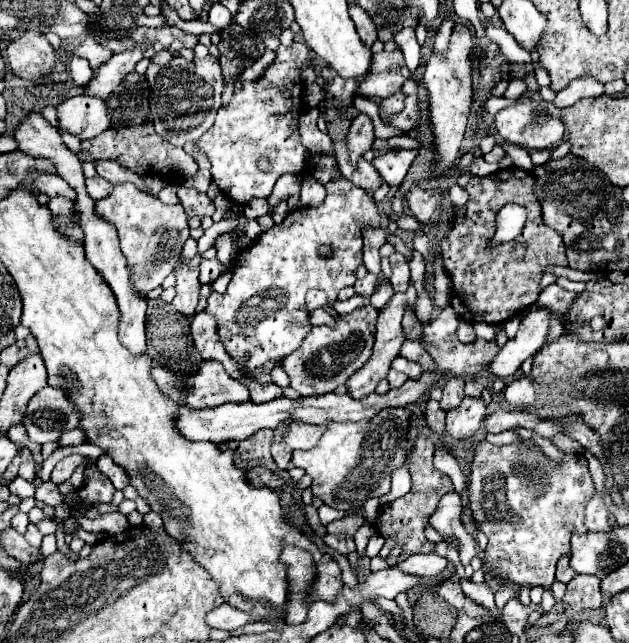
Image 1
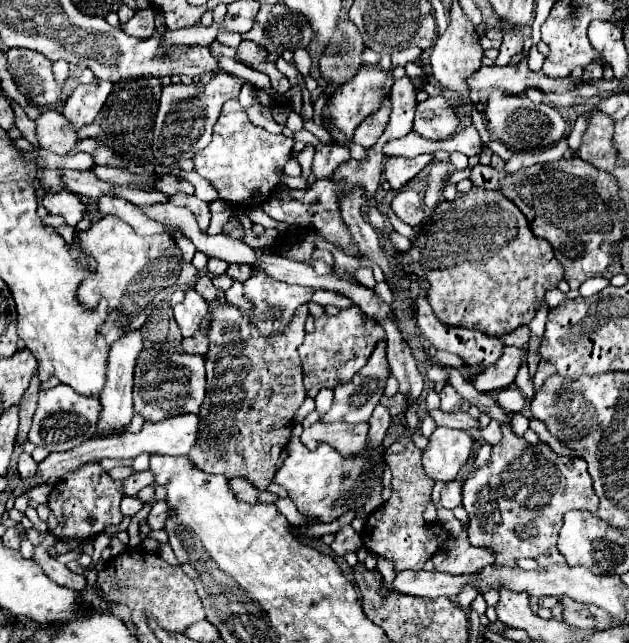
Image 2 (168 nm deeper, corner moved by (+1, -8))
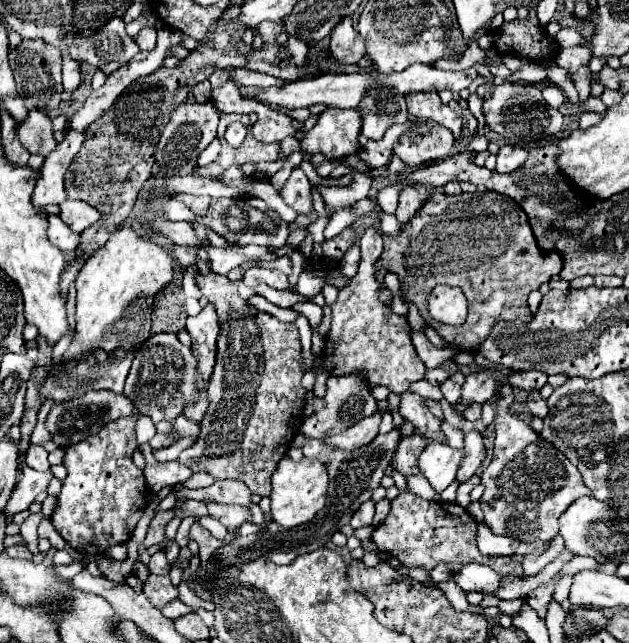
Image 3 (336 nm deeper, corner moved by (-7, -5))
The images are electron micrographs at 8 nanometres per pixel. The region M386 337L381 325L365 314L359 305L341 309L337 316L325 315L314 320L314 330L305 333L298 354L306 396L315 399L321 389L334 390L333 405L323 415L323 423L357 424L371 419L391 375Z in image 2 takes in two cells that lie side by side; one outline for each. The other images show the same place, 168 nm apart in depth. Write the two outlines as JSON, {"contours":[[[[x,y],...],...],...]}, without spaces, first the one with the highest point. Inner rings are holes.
{"contours":[[[[359,305],[341,309],[337,316],[325,315],[318,320],[315,319],[314,330],[305,333],[303,343],[298,348],[306,396],[315,399],[321,389],[335,391],[337,386],[349,382],[365,366],[374,346],[379,341],[386,340],[386,337],[381,325],[365,314]]],[[[381,340],[374,346],[373,353],[367,363],[349,382],[344,383],[342,386],[337,386],[334,391],[333,405],[331,409],[326,412],[322,417],[323,423],[348,423],[357,424],[368,422],[371,419],[372,412],[379,404],[379,400],[384,395],[385,385],[387,379],[391,375],[391,368],[387,359],[387,346],[386,340]]]]}

